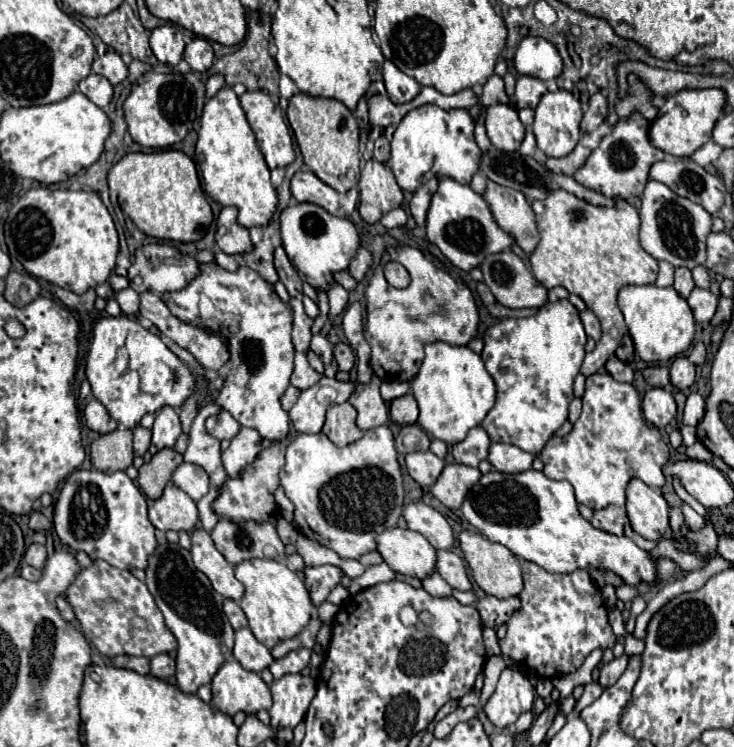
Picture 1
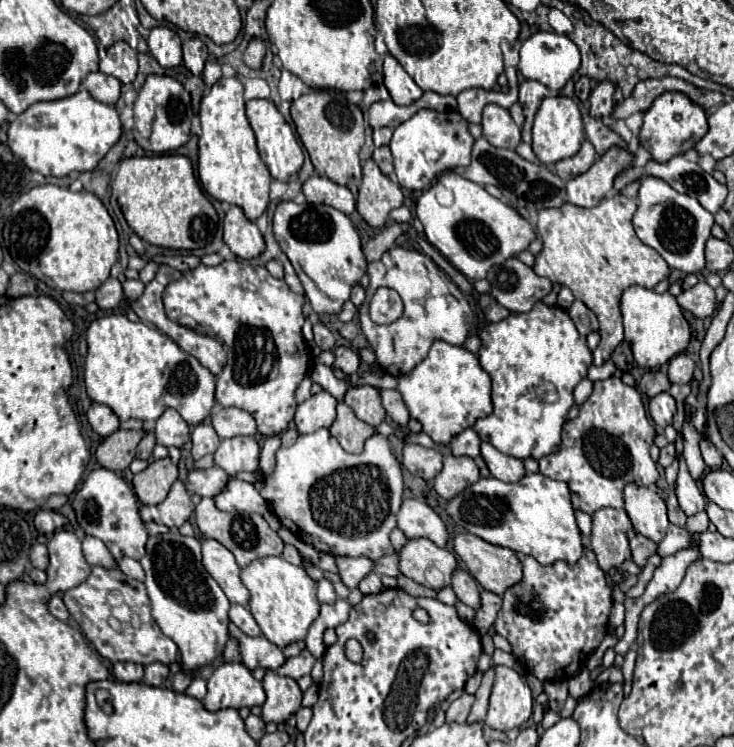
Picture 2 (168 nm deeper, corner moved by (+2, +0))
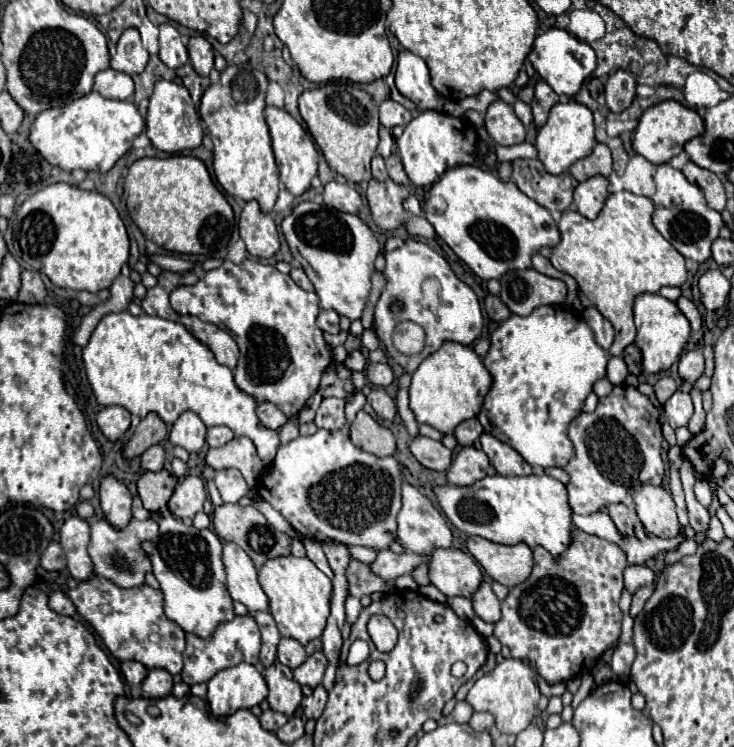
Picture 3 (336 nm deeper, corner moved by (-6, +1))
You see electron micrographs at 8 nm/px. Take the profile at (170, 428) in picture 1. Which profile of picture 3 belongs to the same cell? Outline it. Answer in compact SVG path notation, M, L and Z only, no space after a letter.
M184 412L170 430L170 442L186 448L188 452L196 452L206 442L206 424L196 412Z

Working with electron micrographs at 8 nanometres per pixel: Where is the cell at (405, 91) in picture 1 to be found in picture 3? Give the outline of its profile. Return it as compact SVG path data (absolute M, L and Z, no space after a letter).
M402 50L398 54L396 88L402 96L410 98L420 110L442 110L444 98L432 88L426 62L408 50Z

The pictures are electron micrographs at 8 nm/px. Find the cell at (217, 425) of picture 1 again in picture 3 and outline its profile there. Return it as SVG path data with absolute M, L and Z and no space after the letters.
M262 402L258 406L258 418L262 420L262 424L266 424L266 428L282 428L286 424L286 414L276 406L276 404L270 404L270 402Z

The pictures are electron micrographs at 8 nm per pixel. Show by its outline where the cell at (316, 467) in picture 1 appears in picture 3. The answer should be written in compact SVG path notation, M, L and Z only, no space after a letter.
M318 430L314 436L298 436L278 448L274 462L266 468L258 484L258 494L276 508L296 532L310 540L334 540L350 546L368 546L376 550L388 548L396 540L396 516L400 512L400 464L388 456L378 458L362 452L350 442L348 430Z

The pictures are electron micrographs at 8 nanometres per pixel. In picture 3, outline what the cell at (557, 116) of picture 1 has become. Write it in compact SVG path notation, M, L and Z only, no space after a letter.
M570 100L568 104L556 104L550 110L548 122L538 130L538 138L536 138L536 150L538 150L538 160L544 164L546 172L550 174L562 174L568 172L568 168L580 160L586 158L596 146L596 138L594 138L594 120L592 120L592 112Z

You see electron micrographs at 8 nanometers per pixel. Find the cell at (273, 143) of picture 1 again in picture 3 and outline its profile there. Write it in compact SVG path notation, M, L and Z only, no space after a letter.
M268 106L266 108L266 122L268 122L268 128L270 128L272 148L274 148L276 164L278 164L278 170L280 170L280 182L286 186L288 192L292 192L294 196L300 196L306 190L310 190L310 182L318 174L316 144L314 144L312 136L286 110Z

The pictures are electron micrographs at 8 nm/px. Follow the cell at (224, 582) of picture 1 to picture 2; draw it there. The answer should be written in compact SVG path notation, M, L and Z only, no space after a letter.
M216 539L202 541L202 565L212 575L212 579L222 587L230 603L248 603L250 593L240 581L240 567L236 565L234 555Z

